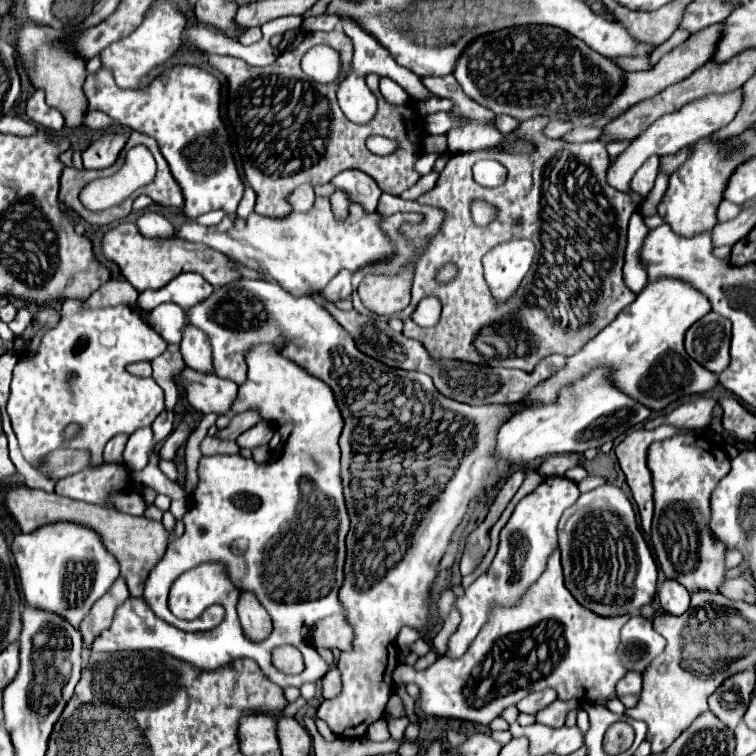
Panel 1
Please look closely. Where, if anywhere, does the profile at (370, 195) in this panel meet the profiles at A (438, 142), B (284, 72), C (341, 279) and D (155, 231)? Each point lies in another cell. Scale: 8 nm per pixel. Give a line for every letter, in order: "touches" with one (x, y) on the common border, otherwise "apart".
A: apart
B: touches (362, 171)
C: apart
D: apart

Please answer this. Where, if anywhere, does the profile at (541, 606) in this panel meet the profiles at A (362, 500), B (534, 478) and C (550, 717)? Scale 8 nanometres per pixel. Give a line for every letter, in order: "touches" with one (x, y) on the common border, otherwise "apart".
A: touches (392, 672)
B: apart
C: touches (570, 699)

